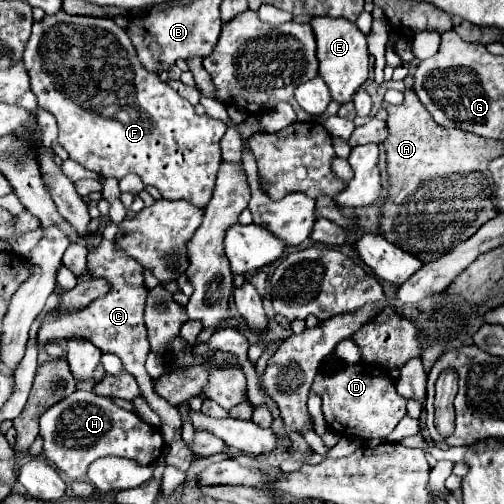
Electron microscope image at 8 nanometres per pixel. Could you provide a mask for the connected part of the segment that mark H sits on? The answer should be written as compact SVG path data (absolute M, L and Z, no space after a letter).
M76 390L52 406L52 410L46 410L40 416L40 436L44 438L44 456L68 480L84 480L88 466L102 456L122 456L140 464L154 464L164 450L158 428L120 408L112 398L102 398L88 390Z

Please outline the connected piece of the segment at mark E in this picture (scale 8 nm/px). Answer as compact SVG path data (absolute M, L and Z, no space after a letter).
M312 18L310 24L314 28L318 42L318 62L320 62L318 74L328 84L332 100L336 100L338 104L346 104L352 100L356 90L368 78L366 36L356 28L356 24L344 18Z

